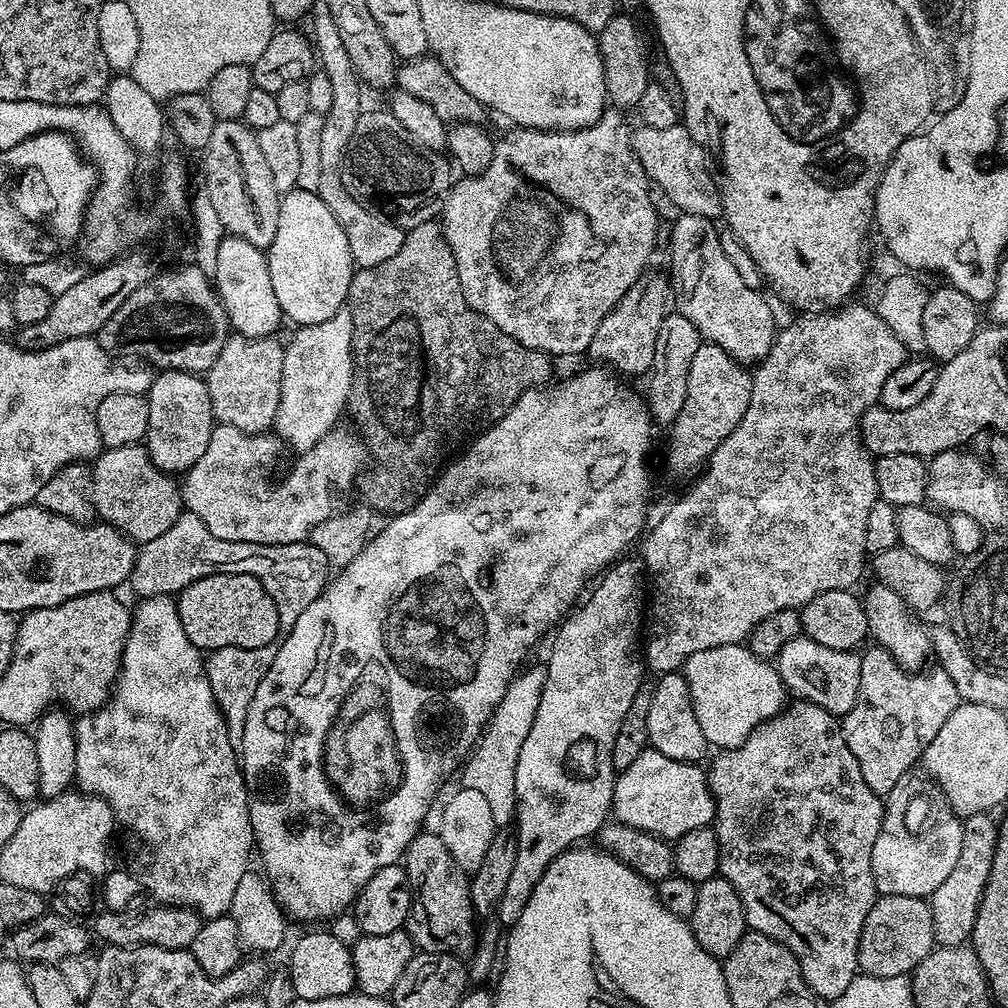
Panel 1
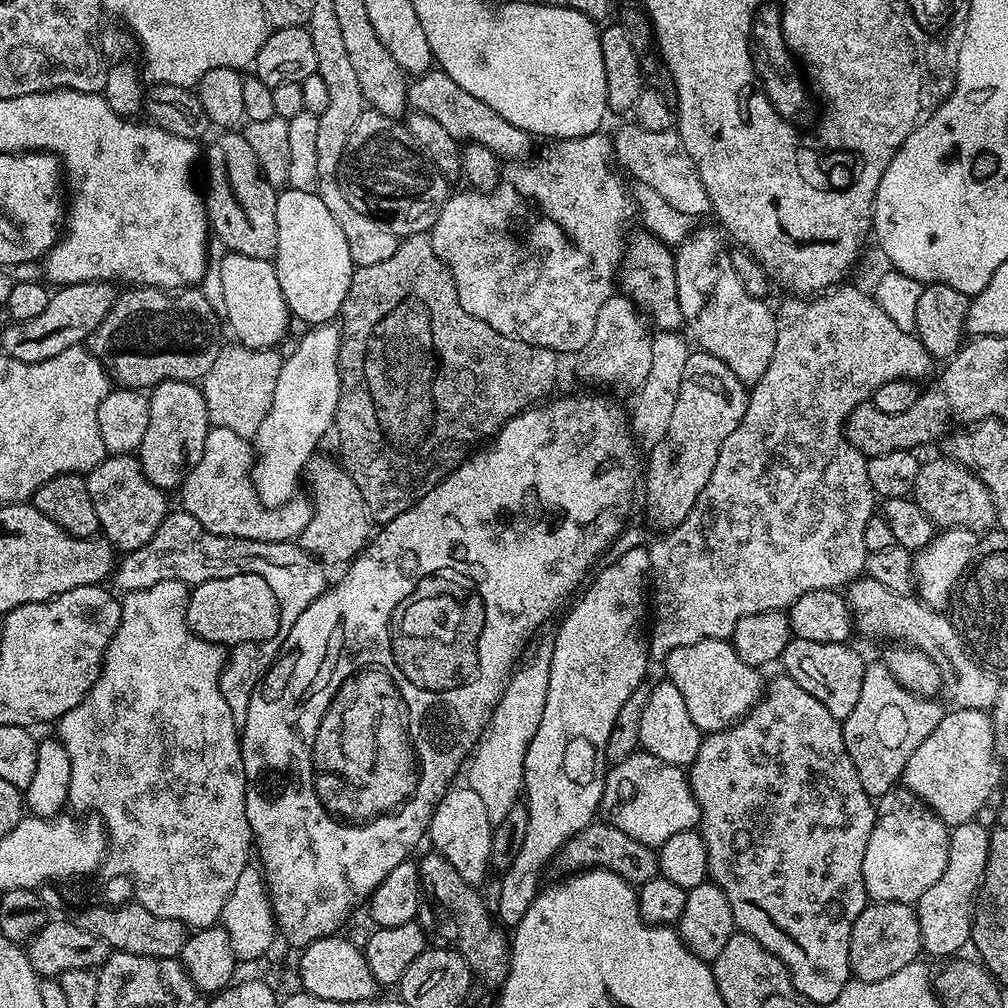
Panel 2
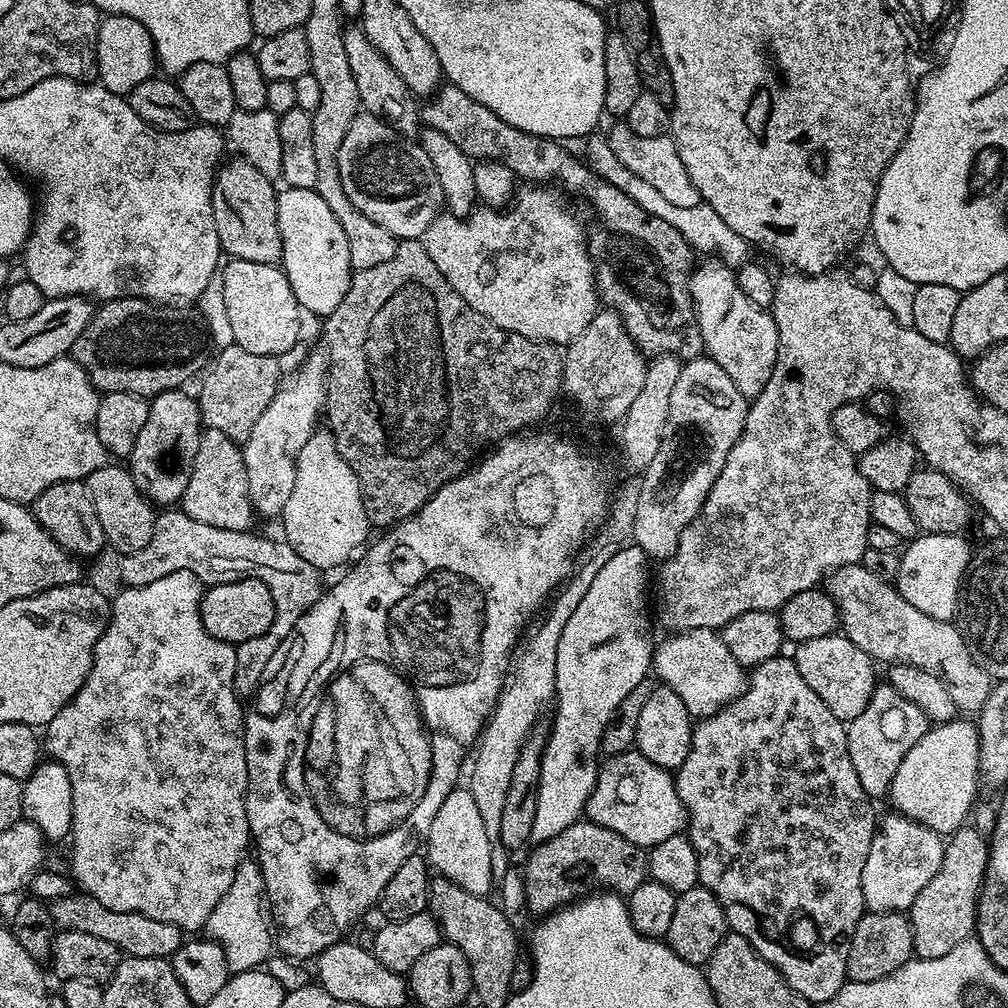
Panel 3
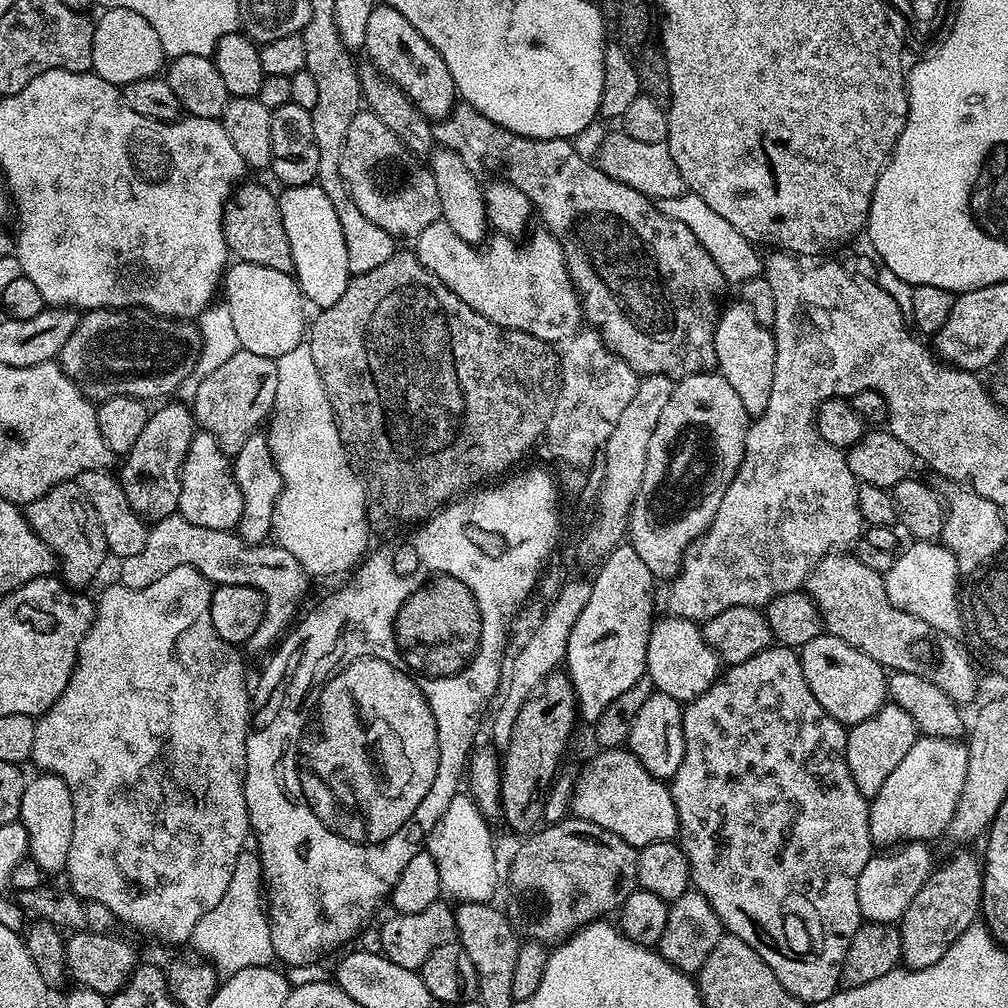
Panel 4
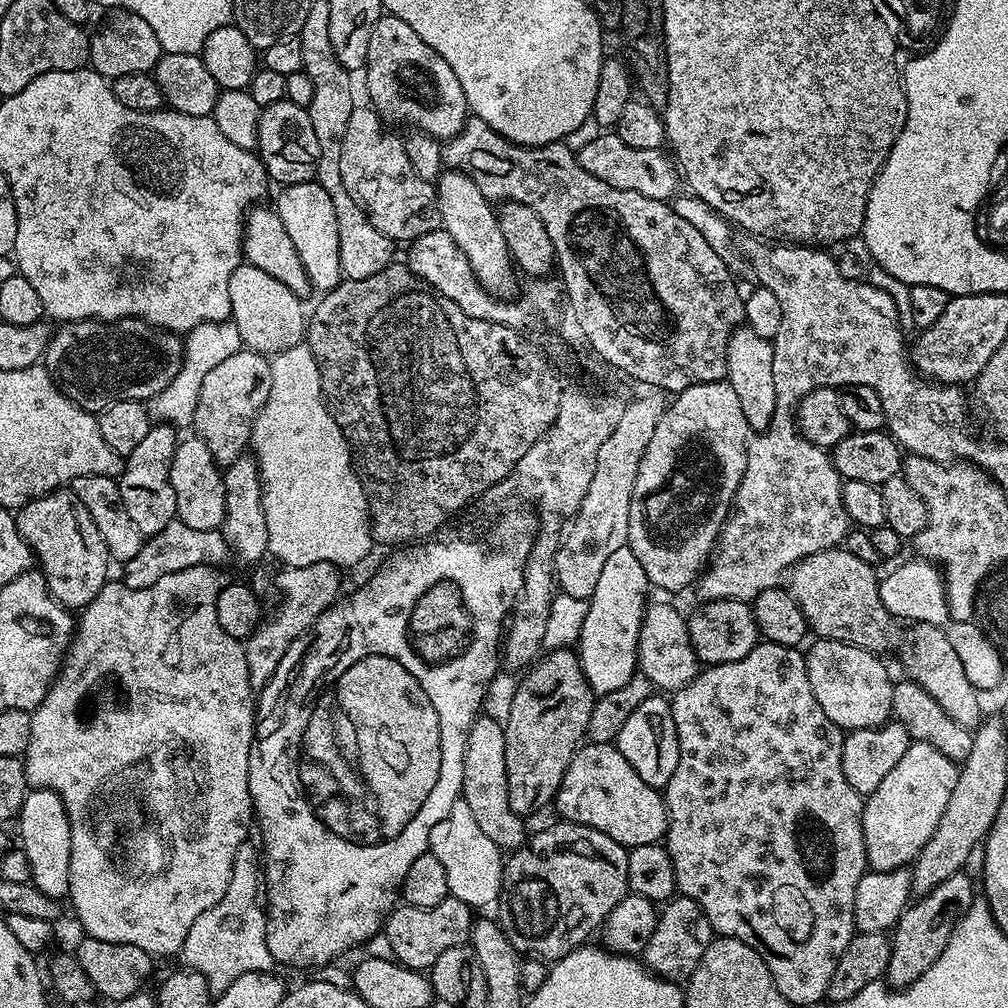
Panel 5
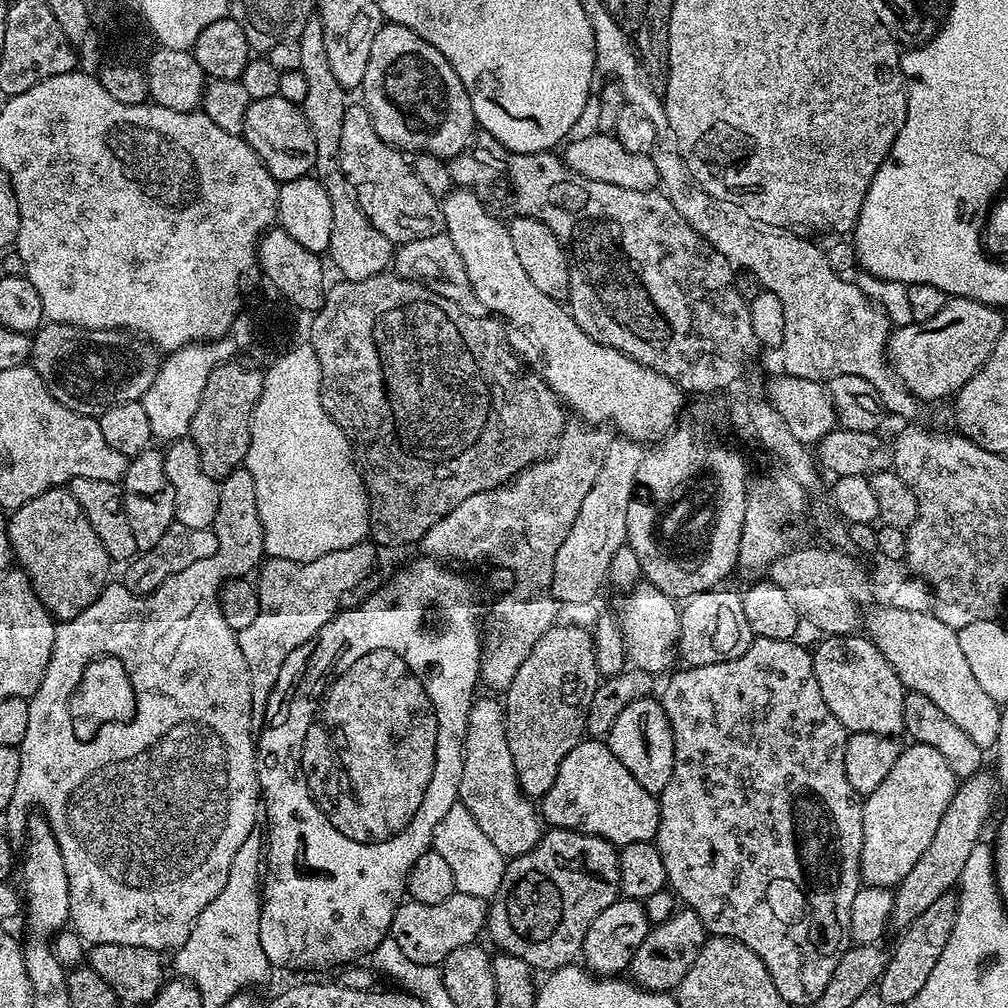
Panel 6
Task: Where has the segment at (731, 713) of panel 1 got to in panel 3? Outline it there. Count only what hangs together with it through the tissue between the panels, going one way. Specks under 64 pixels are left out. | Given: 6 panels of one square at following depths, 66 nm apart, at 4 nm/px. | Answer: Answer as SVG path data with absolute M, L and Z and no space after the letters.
M703 628L702 630L678 632L669 637L669 640L664 640L661 644L659 641L655 645L652 654L654 676L663 687L674 690L674 694L678 694L678 698L682 698L682 706L686 706L686 710L692 717L713 716L718 710L722 710L729 702L738 699L744 693L746 669L737 662L734 654L730 654L723 635L719 631Z

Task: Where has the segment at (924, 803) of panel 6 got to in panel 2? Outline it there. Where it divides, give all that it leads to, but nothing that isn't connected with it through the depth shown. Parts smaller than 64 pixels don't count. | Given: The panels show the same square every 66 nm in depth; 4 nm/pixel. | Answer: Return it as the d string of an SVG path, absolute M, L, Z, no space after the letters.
M956 708L945 711L942 722L934 726L934 734L910 754L910 762L906 762L902 784L924 801L927 807L935 812L936 817L943 824L955 826L967 820L977 819L984 808L984 803L997 795L996 787L1000 784L1000 765L1002 760L996 755L995 750L995 726L992 724L991 715L987 711L979 712L969 708Z

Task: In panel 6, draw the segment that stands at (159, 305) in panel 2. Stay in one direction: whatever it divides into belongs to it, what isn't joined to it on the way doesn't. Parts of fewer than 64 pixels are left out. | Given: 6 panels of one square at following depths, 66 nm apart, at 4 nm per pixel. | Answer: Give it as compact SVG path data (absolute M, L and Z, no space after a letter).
M45 322L32 336L30 366L36 371L38 378L42 378L46 390L50 390L52 397L62 406L66 406L66 410L99 418L110 406L131 400L142 400L160 368L162 360L156 355L158 355L157 349L147 340L133 338L124 330L114 328L92 330L69 324Z

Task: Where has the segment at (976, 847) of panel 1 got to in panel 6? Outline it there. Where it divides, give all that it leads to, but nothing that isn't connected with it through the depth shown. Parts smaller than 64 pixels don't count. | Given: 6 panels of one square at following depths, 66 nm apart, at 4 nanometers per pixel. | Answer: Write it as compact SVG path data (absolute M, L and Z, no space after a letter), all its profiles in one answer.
M952 890L943 893L918 918L915 918L911 925L899 933L900 937L897 938L892 952L890 948L887 953L888 965L878 981L880 999L885 1005L903 1006L906 1002L910 1002L910 998L914 998L914 994L922 990L926 978L930 978L930 970L934 970L946 941L950 939L950 930L954 930L954 918L958 910L956 897L957 893Z

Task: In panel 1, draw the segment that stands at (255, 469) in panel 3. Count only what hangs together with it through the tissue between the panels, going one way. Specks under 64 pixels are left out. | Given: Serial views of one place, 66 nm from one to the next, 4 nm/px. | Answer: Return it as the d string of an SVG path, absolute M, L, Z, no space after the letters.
M334 314L336 320L329 318L326 322L318 322L317 324L305 324L295 329L296 333L292 336L292 341L287 341L284 349L284 361L282 362L282 398L278 402L278 414L274 425L275 435L279 436L285 445L293 444L297 453L309 452L315 444L322 439L324 435L332 431L341 423L340 415L343 417L346 412L348 403L348 395L350 394L350 386L352 385L352 377L354 369L352 366L352 345L348 342L348 328L344 328L344 320L340 320L340 316Z

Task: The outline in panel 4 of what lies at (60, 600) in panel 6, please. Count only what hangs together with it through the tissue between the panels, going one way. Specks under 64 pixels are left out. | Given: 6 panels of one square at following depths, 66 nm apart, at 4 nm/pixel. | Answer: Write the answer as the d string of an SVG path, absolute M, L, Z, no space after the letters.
M66 480L55 484L42 498L34 498L34 502L22 508L32 533L55 554L62 565L62 579L73 590L87 589L87 584L99 574L100 560L109 559L106 534L102 534L102 526L98 522L98 514L94 514L94 506L90 506L90 498L82 494L75 480Z

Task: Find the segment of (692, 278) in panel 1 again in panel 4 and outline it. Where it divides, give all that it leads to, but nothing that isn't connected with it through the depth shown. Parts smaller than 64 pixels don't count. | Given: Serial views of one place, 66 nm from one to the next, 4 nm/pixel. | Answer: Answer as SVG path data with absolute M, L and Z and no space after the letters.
M732 304L719 313L714 334L716 368L721 376L734 386L734 394L742 398L749 417L760 416L770 402L770 386L774 386L774 362L776 361L776 338L771 329L760 325L748 305Z

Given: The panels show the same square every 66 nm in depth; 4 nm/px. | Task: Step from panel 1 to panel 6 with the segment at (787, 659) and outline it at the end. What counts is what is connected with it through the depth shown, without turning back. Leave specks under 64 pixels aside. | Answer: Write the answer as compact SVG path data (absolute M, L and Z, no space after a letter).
M853 634L851 636L824 636L817 648L811 649L812 678L816 681L816 689L820 691L822 702L828 707L828 712L842 722L849 733L865 732L879 736L899 737L904 732L902 706L906 689L898 678L894 666L882 658L878 646L874 646L867 635Z

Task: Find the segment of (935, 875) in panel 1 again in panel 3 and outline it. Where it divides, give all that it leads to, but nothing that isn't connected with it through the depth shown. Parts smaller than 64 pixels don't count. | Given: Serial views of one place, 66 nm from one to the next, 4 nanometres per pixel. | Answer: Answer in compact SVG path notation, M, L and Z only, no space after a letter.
M891 815L885 820L883 817L876 837L870 842L870 854L866 858L866 866L862 866L862 898L867 911L907 913L914 898L918 898L918 894L922 891L922 886L926 886L926 882L930 882L930 878L938 874L938 866L942 866L942 854L946 840L941 833L922 826L909 816Z

